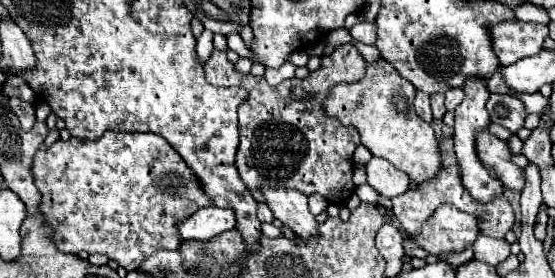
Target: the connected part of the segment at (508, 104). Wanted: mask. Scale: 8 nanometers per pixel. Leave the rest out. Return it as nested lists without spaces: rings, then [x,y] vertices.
[[[490,95],[486,109],[490,113],[492,123],[500,123],[510,133],[518,133],[518,129],[524,127],[526,109],[524,103],[514,95]]]

